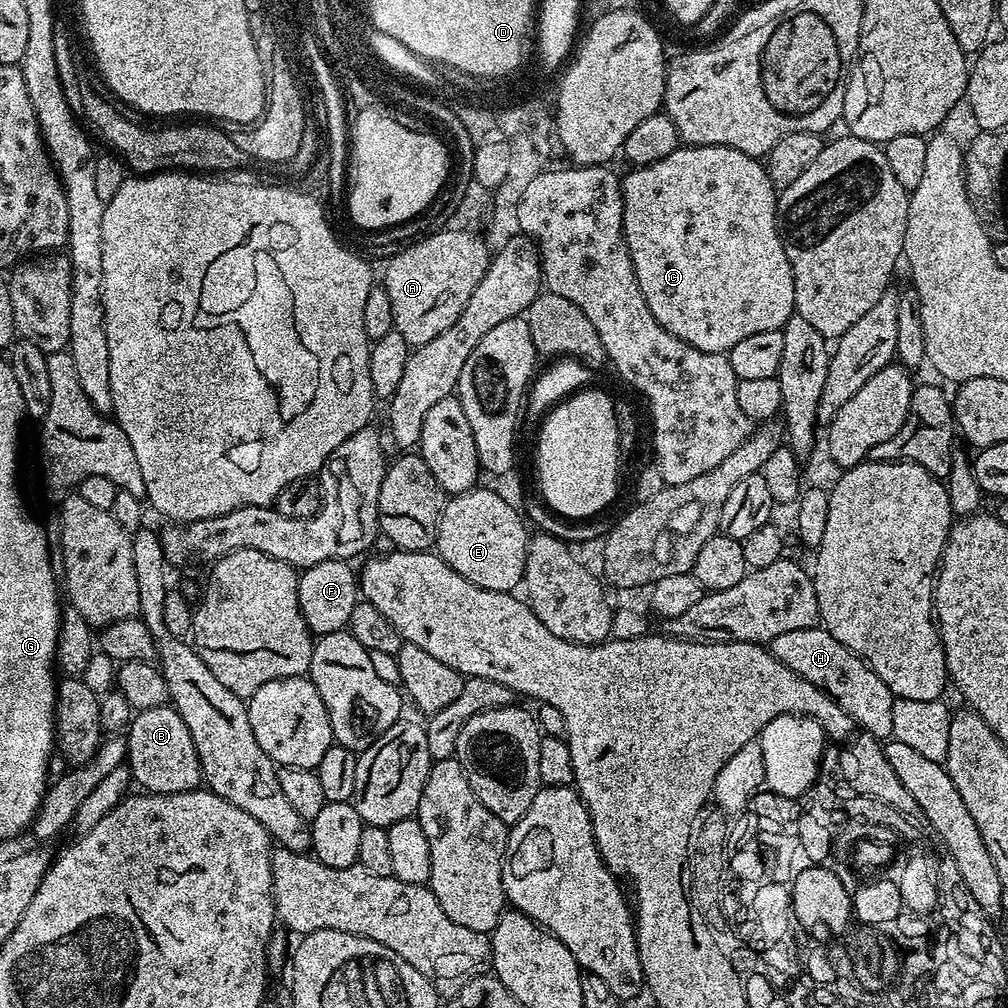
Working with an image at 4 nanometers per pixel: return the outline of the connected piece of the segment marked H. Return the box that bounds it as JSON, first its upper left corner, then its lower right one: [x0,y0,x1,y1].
[770,626,896,742]

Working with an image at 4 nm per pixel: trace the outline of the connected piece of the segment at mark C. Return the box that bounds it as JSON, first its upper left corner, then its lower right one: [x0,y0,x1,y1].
[623,146,796,354]

